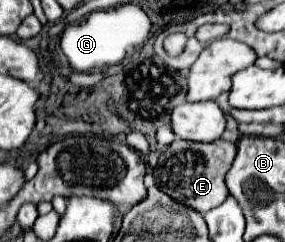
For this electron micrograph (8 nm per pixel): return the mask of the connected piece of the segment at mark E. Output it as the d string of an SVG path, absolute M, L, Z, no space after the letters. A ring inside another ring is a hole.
M176 140L166 152L160 154L158 164L154 166L156 186L166 192L170 198L180 200L184 206L196 210L198 214L206 214L214 206L220 206L228 198L228 190L224 184L224 174L230 168L236 156L236 144L216 140L208 144ZM216 148L216 158L214 158Z

